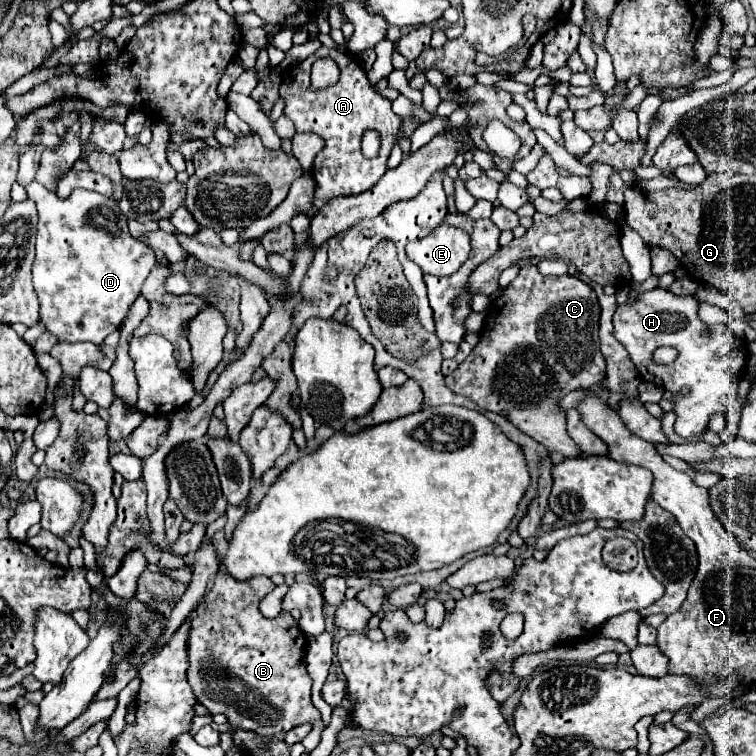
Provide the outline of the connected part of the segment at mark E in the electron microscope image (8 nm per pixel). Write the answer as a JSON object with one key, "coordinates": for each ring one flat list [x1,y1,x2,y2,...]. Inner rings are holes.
{"coordinates":[[441,223,427,237,407,245,407,257,415,261,423,273,447,277,461,269,471,251,469,237,463,229]]}

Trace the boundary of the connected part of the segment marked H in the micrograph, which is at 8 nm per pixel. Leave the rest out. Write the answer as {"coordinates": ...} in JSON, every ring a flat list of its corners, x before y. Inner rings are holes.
{"coordinates":[[651,289,635,299,623,303,617,307,613,315,613,325,615,325,615,339,623,343,623,347,629,351,631,361,635,363,639,375,643,381,661,385,663,389,673,393,673,413,677,415,675,421,675,433,685,437,685,439,699,439,703,431,707,431,707,423,713,413,727,413,729,401,731,409,741,407,741,397,737,393,741,373,745,371,747,365,747,345,743,339,739,339,733,331,729,333,727,325,707,325,699,319,697,315,699,303,693,295,673,295,669,289],[659,347,673,347,677,349,677,359,669,365,659,365,653,361,653,353],[687,387,689,391,681,395,681,389]]}

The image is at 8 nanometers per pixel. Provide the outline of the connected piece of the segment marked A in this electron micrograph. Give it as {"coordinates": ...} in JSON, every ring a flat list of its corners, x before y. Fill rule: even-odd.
{"coordinates":[[321,47,299,65,283,71,279,97,285,103,283,115,295,123,297,133,317,133,325,141,325,147,317,153,313,163,313,179,315,179,313,211,319,211,333,197,363,193,379,181,379,177,385,173,387,157,393,145,397,143,401,117,393,113,391,101,371,87,371,81,367,79,367,73,357,57,343,55,329,47],[319,57,335,59,341,77,333,87,311,91,309,73,311,65],[365,129,377,129,381,133,381,149,375,159,363,159,361,155,361,135]]}

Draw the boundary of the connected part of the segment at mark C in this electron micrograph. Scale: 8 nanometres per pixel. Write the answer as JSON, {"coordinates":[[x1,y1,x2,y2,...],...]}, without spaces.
{"coordinates":[[533,263,523,265,519,275,505,287,505,291,491,301,485,317,477,347,471,355,445,377,445,385,463,397,475,401,481,409,507,417,517,429,543,443,549,453,559,459,581,457,581,449,567,437,565,409,559,407,561,399,577,389,589,389,605,377,605,359,599,351,599,303,595,291,573,275,545,277]]}

